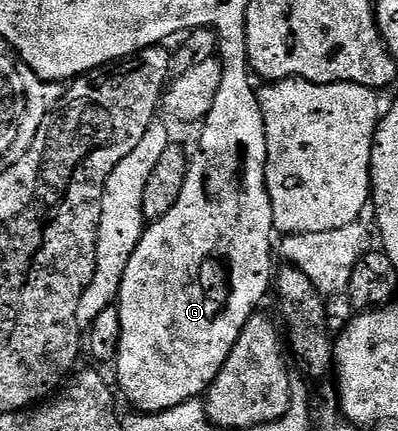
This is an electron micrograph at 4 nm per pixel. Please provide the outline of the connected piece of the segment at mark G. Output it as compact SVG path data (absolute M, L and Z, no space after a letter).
M195 18L195 27L196 28L210 28L215 31L217 35L218 45L221 47L221 61L223 64L223 79L221 80L221 84L219 85L219 91L217 92L217 96L213 96L213 104L209 108L209 112L207 113L206 118L202 119L201 127L203 126L203 131L199 134L199 151L196 154L193 154L193 157L190 159L189 165L187 167L187 175L185 176L185 182L183 187L181 188L179 195L177 196L175 202L172 204L172 207L169 208L167 212L160 215L159 218L154 219L144 229L143 235L141 236L141 240L137 244L137 248L133 252L133 256L129 256L129 264L125 268L125 272L121 276L121 288L119 289L119 296L117 299L117 307L120 314L120 342L119 342L119 351L113 361L113 368L115 368L115 374L119 377L119 386L123 389L123 394L128 398L129 401L132 402L134 409L136 411L145 413L145 414L156 414L157 412L161 412L162 410L168 410L169 408L173 408L174 406L179 406L182 402L189 402L195 399L198 399L200 395L206 391L207 387L210 386L211 382L219 375L221 372L221 368L225 364L225 360L229 356L229 352L233 352L233 344L237 344L237 340L241 336L241 332L245 328L245 324L251 319L257 311L260 309L259 306L263 302L263 297L267 294L267 289L272 289L273 286L273 270L271 274L271 252L273 256L273 242L271 246L271 234L273 235L273 231L275 230L275 225L273 224L273 208L271 207L271 201L269 200L269 192L267 191L267 181L265 180L265 172L264 168L267 167L267 130L263 126L263 113L261 112L261 108L259 107L259 95L257 93L256 87L251 87L251 82L253 83L253 75L251 72L251 67L247 64L247 41L245 40L245 18L235 18L235 22L231 22L231 24L227 24L227 18L225 18L225 24L221 24L219 26L219 18Z

